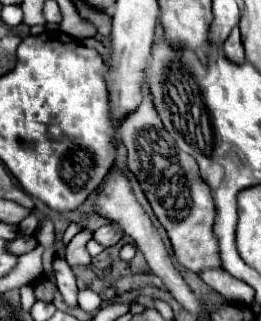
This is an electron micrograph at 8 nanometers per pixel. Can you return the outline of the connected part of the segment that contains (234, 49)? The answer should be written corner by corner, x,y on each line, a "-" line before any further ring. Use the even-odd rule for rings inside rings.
237,27
231,31
231,35
227,37
227,41
223,43
223,53
225,53
225,57
227,57
229,61
233,61
233,63
237,63
237,65
245,63
243,45
241,45
241,39
239,39
239,29
237,29

